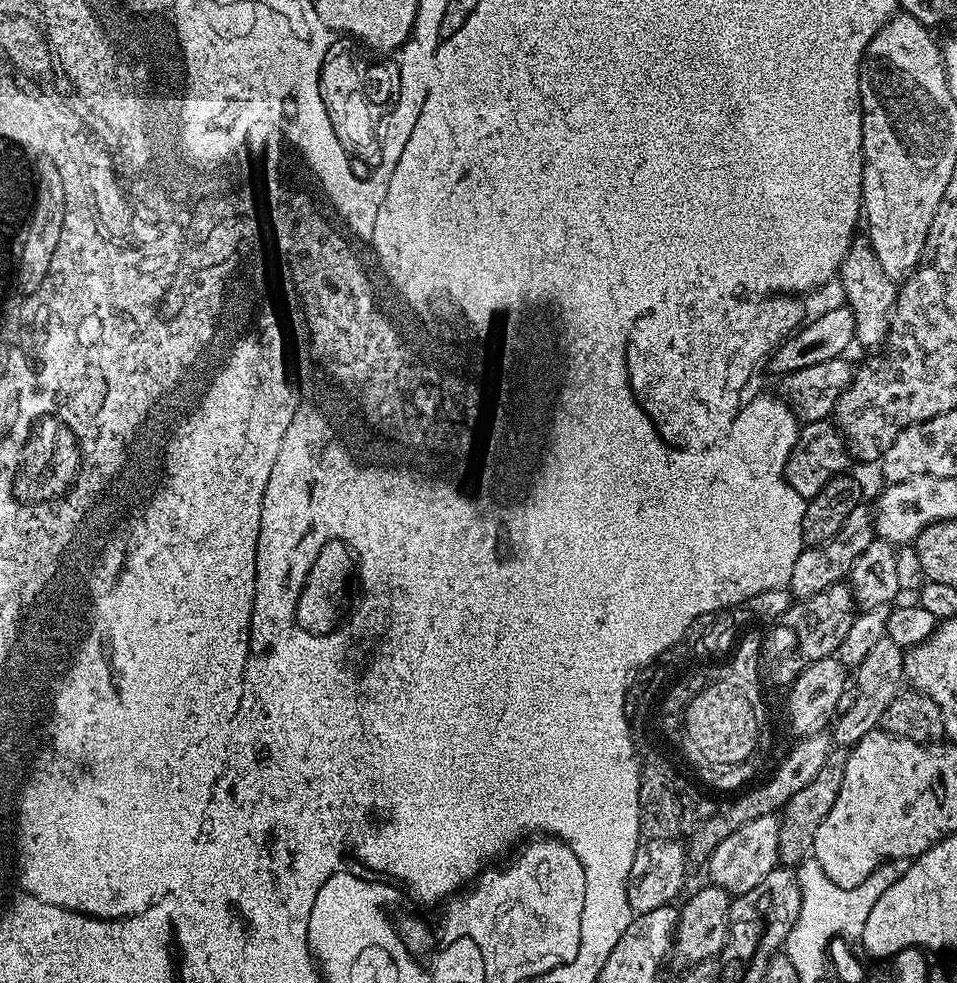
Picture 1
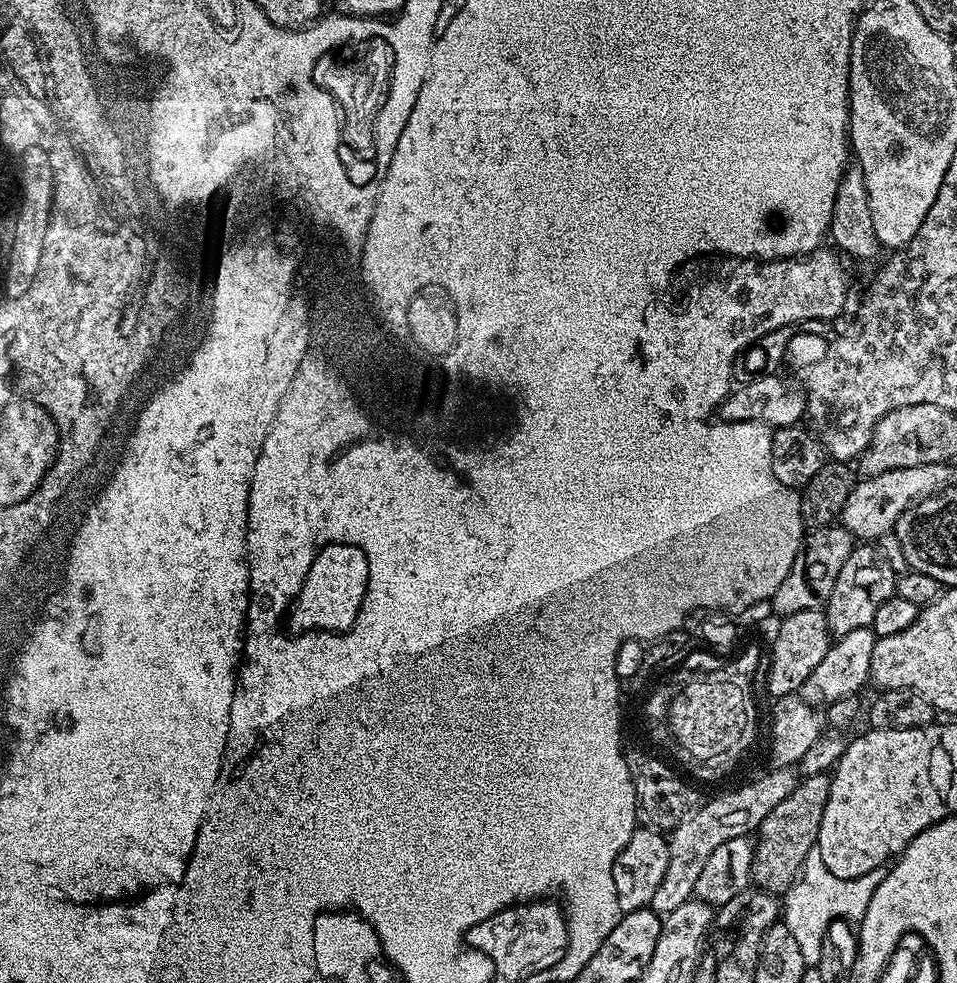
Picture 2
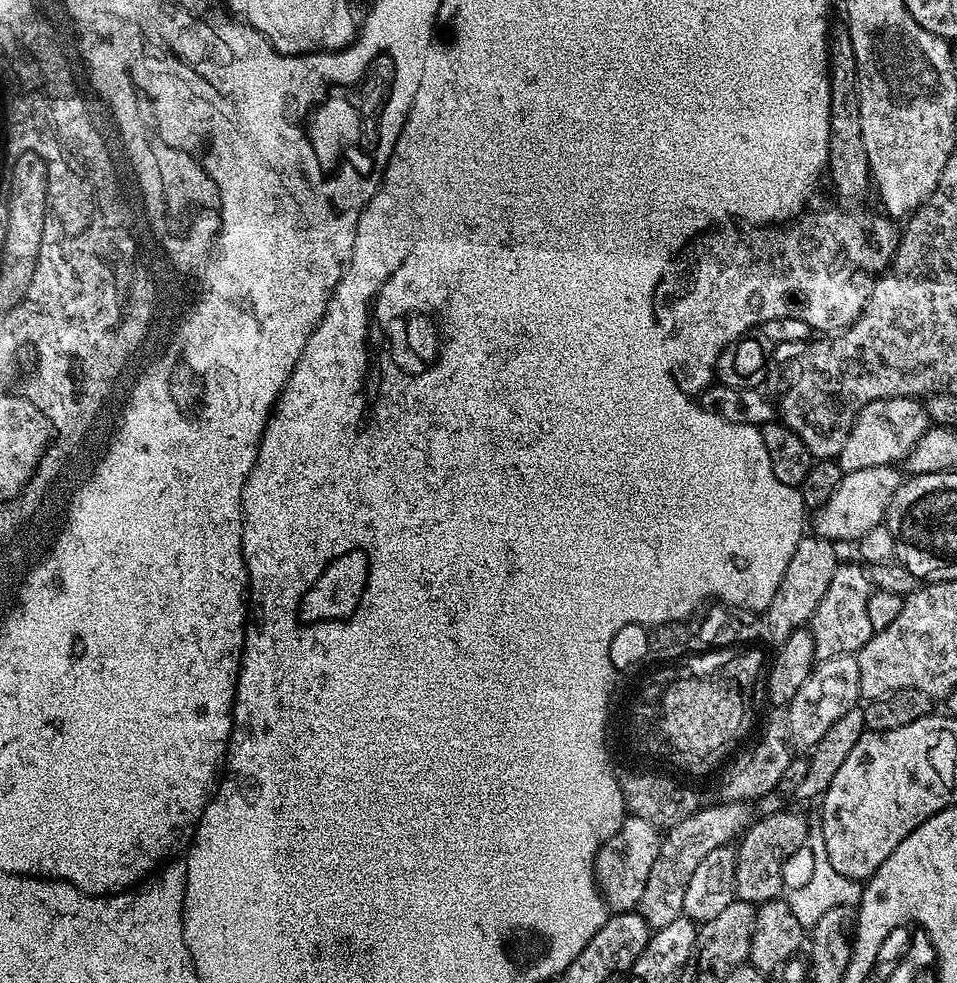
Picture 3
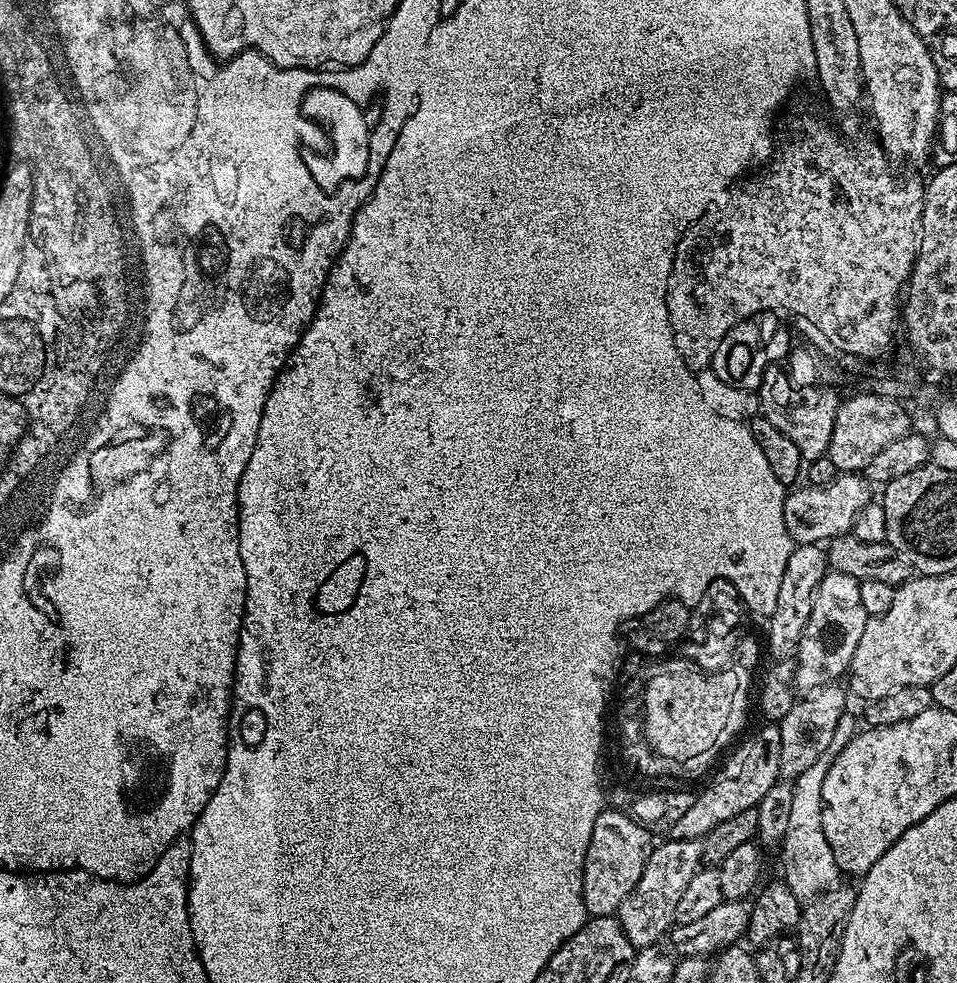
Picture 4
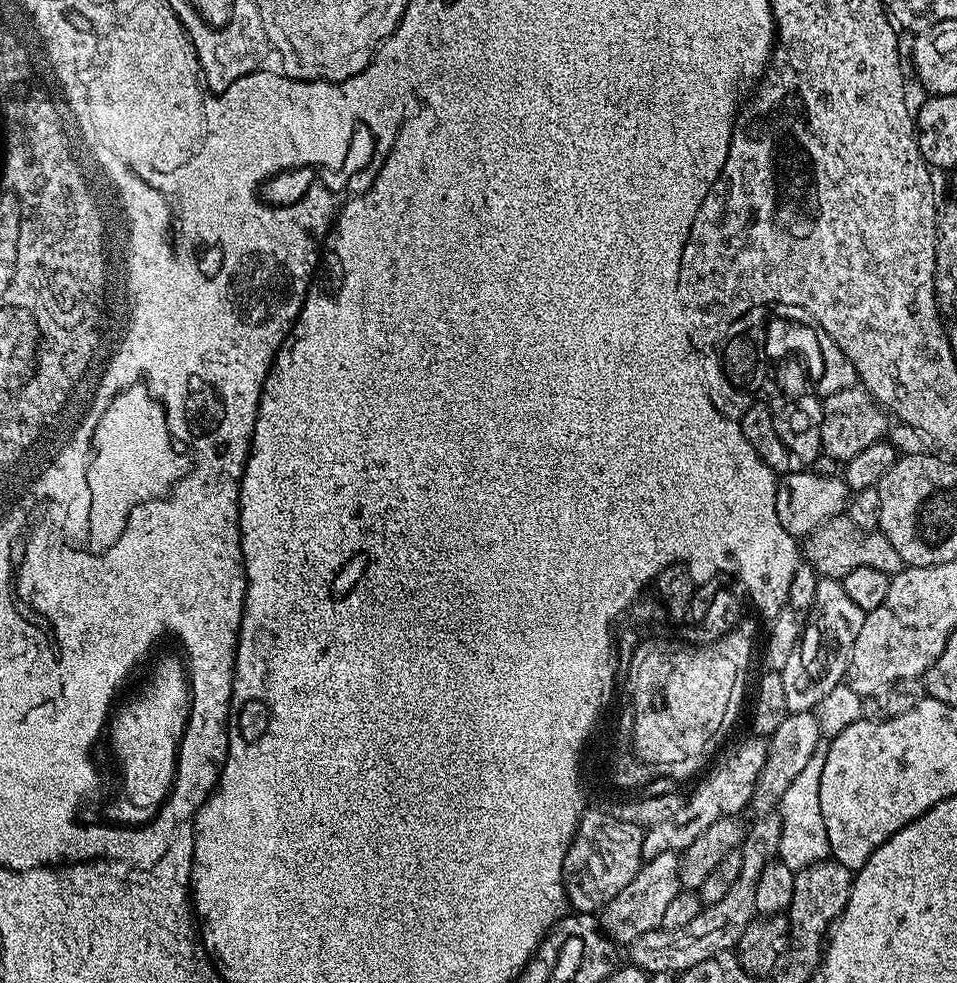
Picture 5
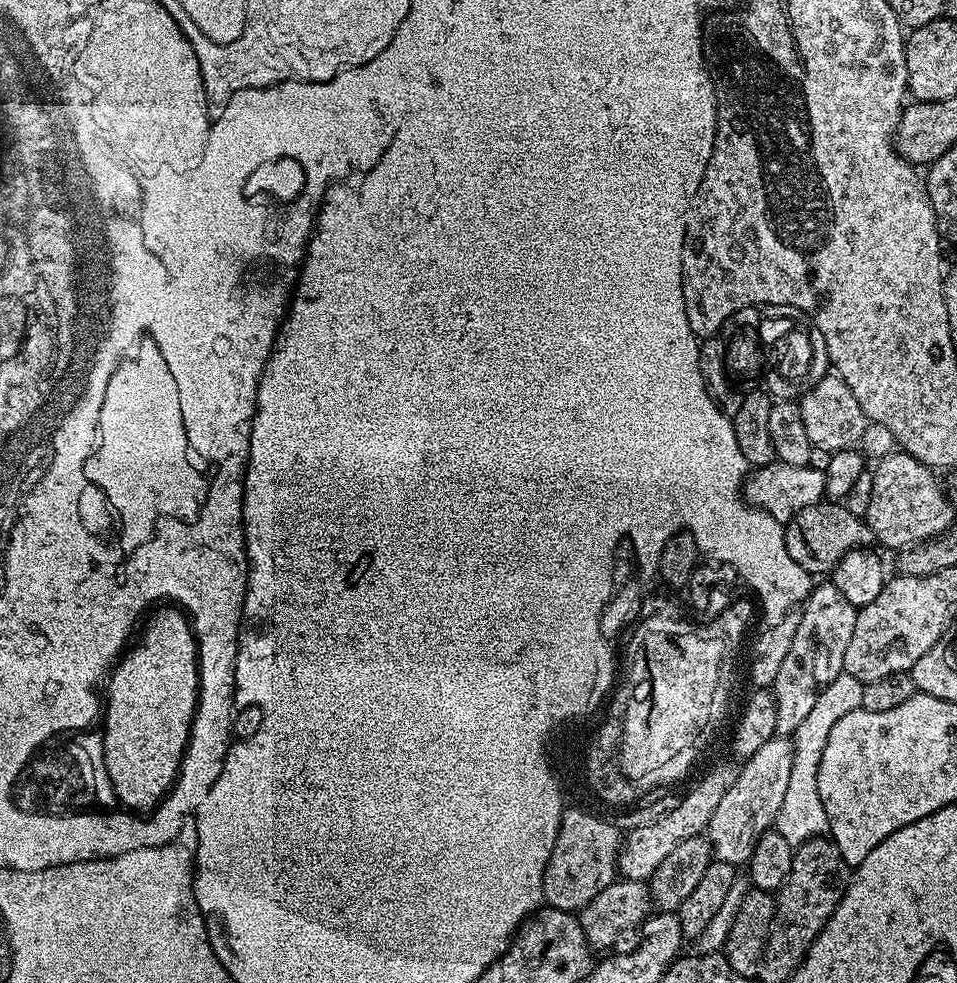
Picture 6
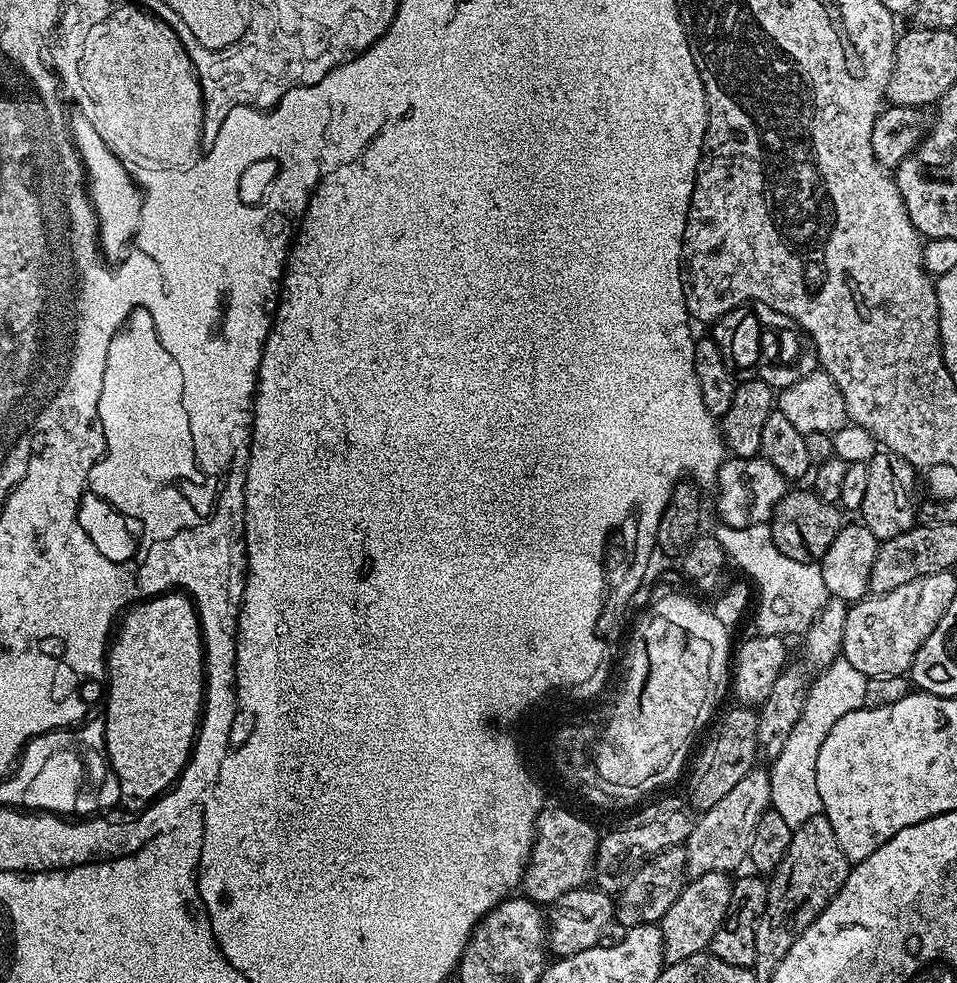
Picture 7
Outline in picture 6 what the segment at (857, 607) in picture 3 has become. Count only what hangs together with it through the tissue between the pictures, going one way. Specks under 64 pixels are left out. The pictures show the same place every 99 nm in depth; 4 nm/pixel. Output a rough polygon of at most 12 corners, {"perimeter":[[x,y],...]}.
{"perimeter":[[813,587],[770,689],[776,735],[796,733],[844,671],[858,610]]}

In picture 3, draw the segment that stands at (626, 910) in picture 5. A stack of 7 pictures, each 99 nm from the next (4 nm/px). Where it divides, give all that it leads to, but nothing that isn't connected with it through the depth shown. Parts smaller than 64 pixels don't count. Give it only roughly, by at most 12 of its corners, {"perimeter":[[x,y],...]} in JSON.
{"perimeter":[[715,802],[663,833],[638,905],[649,929],[682,915],[698,862],[750,823]]}

